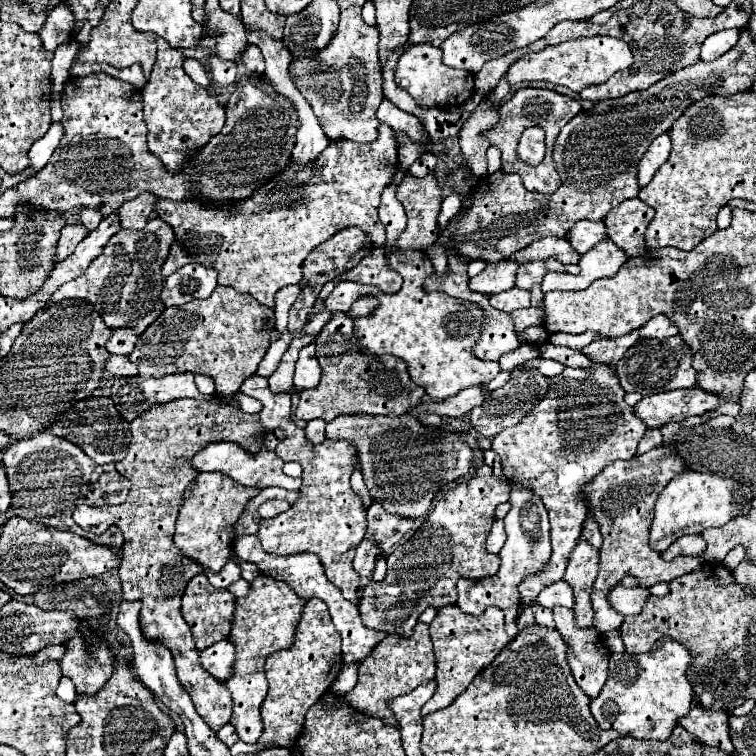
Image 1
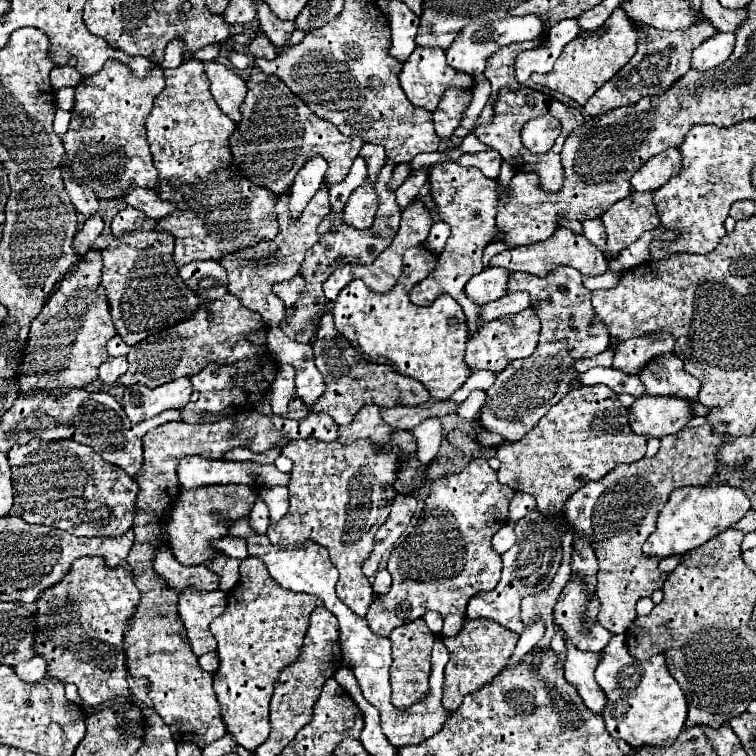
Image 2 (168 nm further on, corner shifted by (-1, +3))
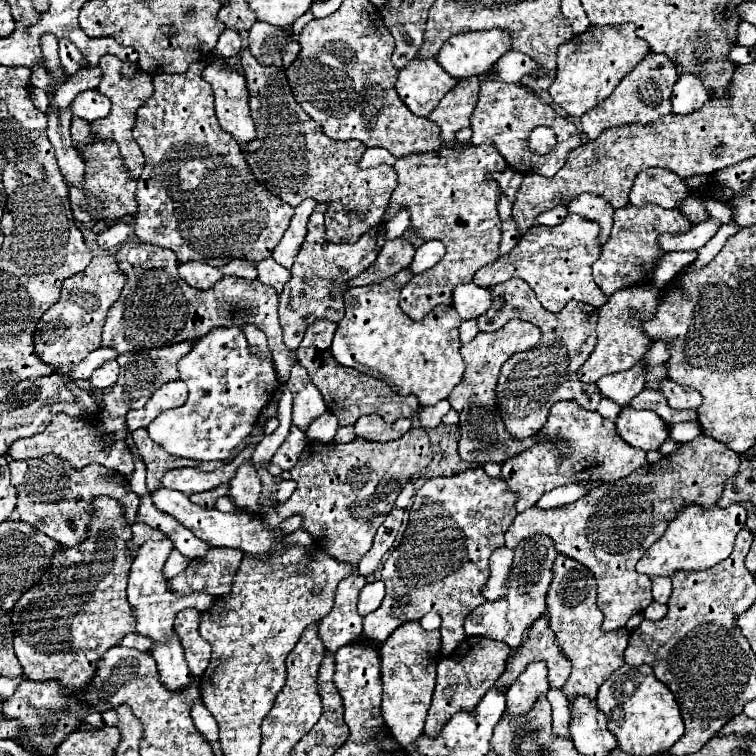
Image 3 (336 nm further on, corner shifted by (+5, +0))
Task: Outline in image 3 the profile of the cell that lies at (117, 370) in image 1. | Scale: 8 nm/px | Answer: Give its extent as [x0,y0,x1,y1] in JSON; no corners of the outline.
[90,361,118,389]

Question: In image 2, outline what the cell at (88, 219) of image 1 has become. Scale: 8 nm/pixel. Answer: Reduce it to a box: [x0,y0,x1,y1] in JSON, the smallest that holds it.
[62,164,98,216]

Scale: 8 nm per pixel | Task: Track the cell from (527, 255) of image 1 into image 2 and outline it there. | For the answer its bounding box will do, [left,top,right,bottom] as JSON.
[490,226,608,278]

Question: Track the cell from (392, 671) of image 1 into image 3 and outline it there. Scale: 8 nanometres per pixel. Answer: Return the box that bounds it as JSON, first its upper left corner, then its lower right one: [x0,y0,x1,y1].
[380,621,440,747]

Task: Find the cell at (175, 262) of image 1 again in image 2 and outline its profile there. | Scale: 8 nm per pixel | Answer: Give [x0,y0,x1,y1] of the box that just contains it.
[146,58,278,266]

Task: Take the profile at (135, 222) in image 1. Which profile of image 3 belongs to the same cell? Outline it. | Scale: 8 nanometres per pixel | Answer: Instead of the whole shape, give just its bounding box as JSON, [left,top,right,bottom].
[98,219,130,249]

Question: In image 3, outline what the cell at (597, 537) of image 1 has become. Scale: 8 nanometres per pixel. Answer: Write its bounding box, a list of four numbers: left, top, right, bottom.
[546,555,628,699]

